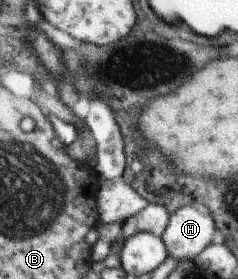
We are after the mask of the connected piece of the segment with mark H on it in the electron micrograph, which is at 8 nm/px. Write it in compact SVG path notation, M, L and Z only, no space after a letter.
M188 205L178 209L167 223L161 240L166 246L168 257L177 260L191 260L212 244L215 225L210 212L204 213L202 207Z

